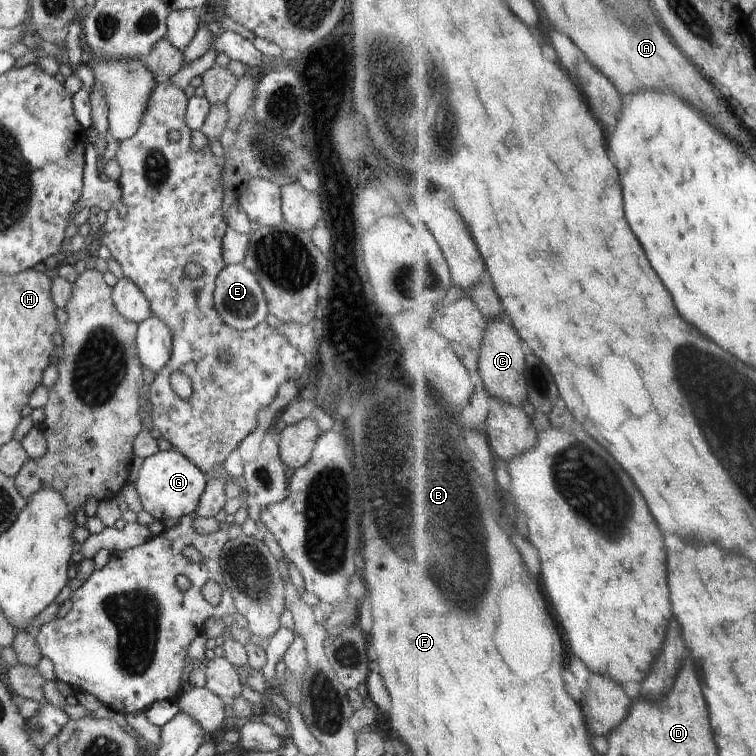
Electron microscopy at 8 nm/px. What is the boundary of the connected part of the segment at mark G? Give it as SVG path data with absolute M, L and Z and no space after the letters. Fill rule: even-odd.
M172 448L170 451L159 450L156 454L144 459L135 487L142 508L152 518L159 521L166 518L176 520L188 517L188 514L195 512L207 480L208 476Z

